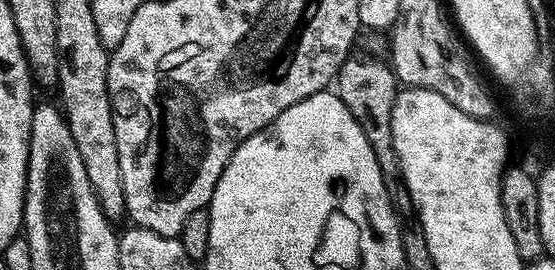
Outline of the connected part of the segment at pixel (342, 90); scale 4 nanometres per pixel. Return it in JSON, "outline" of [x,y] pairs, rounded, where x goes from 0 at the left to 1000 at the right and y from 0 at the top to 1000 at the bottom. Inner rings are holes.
{"outline":[[[632,200],[613,244],[605,285],[605,348],[620,393],[641,437],[649,481],[656,481],[656,511],[663,511],[663,541],[677,570],[677,600],[685,600],[688,652],[695,663],[695,693],[710,704],[721,681],[717,574],[706,511],[706,393],[714,378],[721,315],[708,252],[694,219],[672,222],[667,207]]]}

